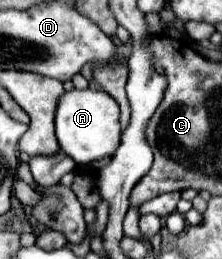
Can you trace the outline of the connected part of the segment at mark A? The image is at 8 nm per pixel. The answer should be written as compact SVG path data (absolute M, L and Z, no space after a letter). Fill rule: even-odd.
M72 89L58 97L56 105L56 137L60 149L66 151L78 165L90 165L102 157L114 155L120 145L120 109L116 99L104 91Z

